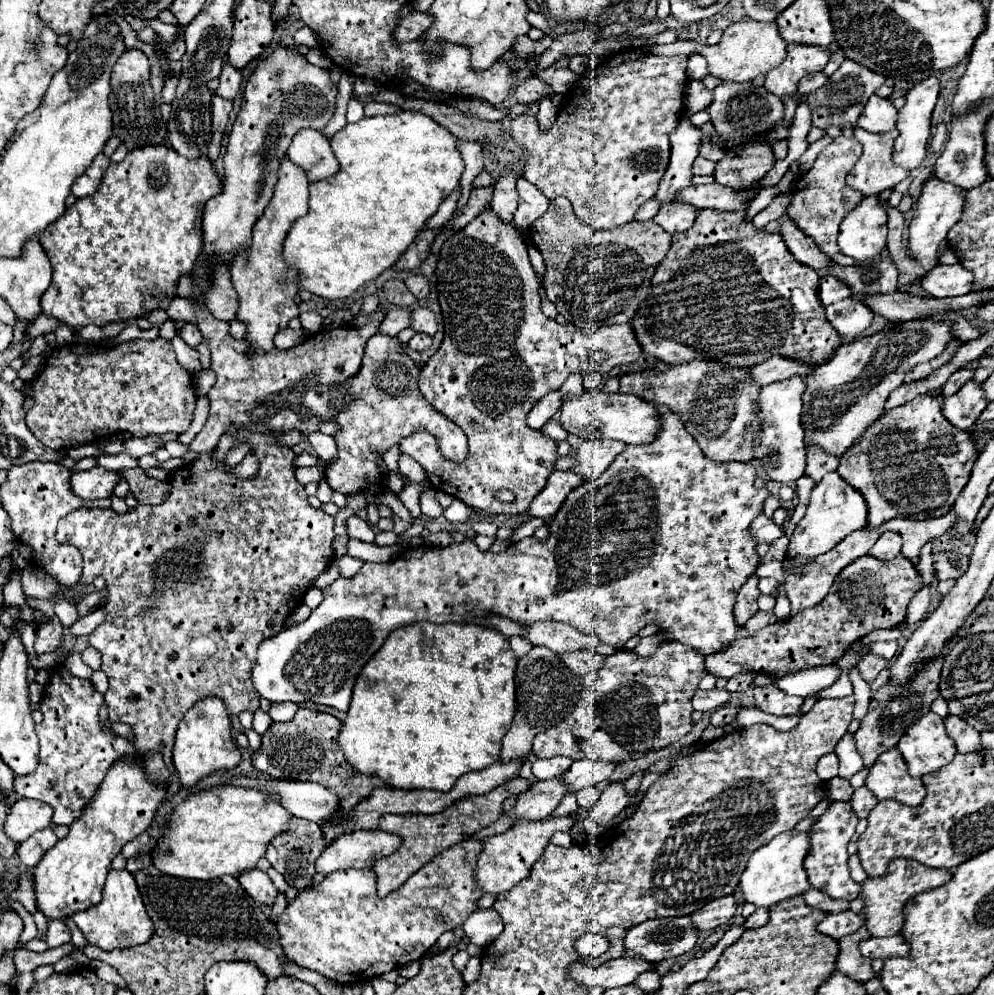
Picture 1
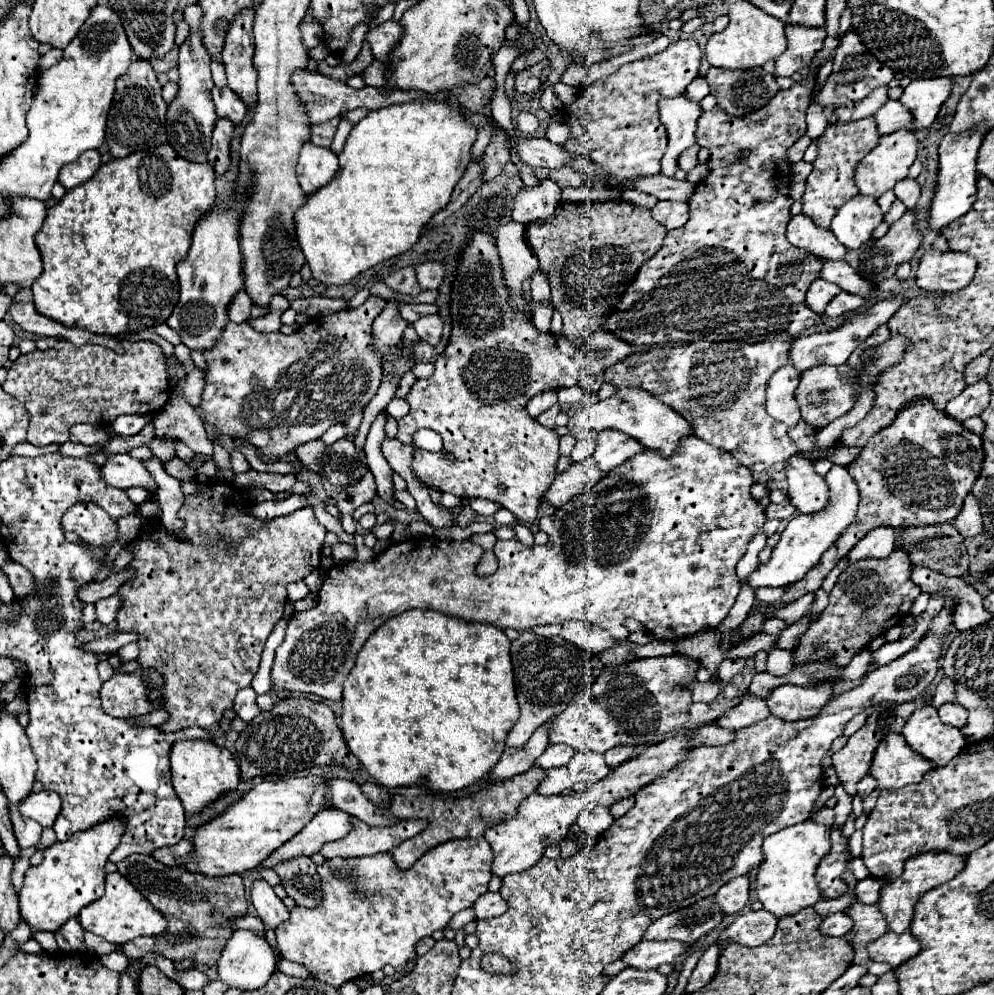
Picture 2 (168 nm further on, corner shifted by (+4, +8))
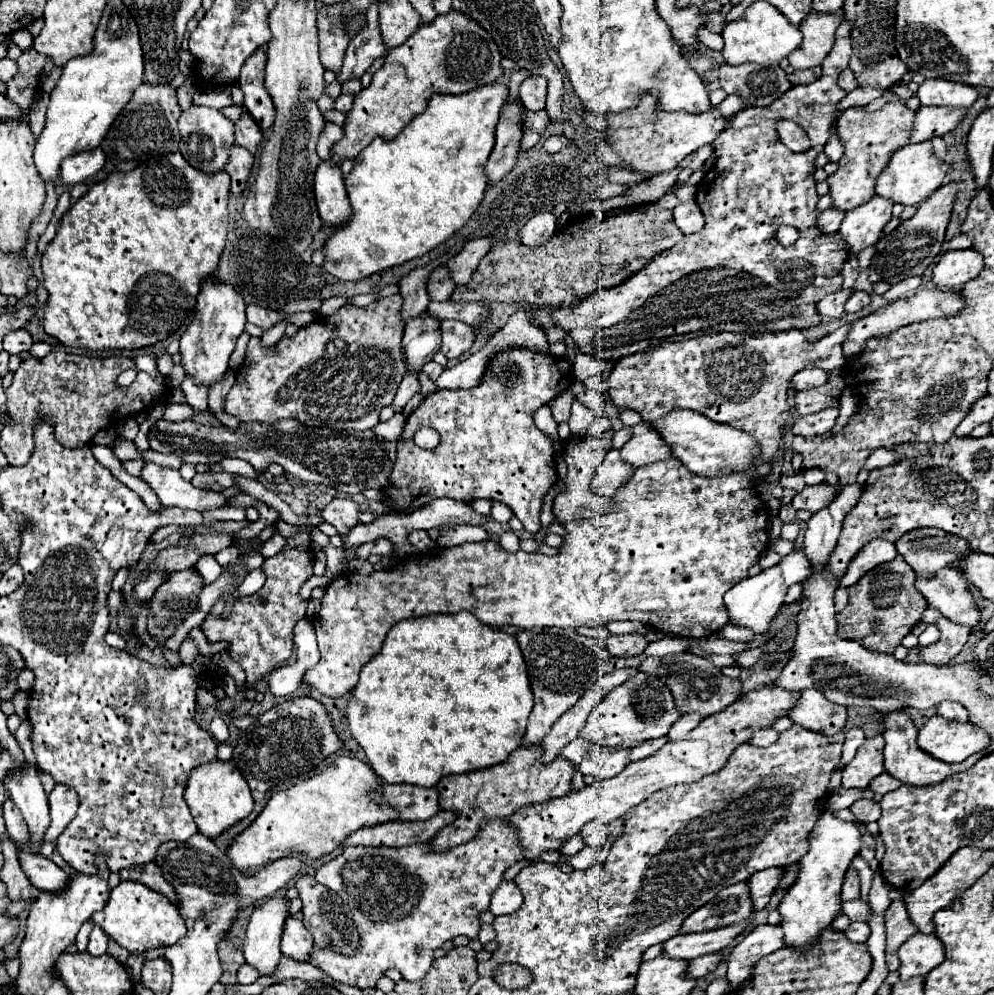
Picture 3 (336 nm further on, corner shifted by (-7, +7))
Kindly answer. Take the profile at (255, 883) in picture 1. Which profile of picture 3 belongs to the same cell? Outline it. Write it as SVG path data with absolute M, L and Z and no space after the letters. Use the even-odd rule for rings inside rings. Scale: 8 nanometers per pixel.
M288 915L284 921L284 929L282 929L282 945L280 945L282 953L296 961L308 961L312 947L314 947L314 939L310 937L302 921Z

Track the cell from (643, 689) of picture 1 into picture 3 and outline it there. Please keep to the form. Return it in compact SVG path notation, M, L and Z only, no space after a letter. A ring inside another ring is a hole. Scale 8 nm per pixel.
M638 673L638 675L630 677L626 683L608 691L598 701L598 705L588 713L588 721L580 729L578 737L590 739L596 745L630 749L640 741L666 737L672 723L678 721L680 717L682 717L682 713L678 711L670 689L666 689L666 685L660 683L656 677Z

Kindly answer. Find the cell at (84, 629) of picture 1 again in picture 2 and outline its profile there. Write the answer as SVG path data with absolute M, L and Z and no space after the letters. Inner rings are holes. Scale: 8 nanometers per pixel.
M117 594L111 596L111 598L99 600L99 602L95 604L95 608L97 608L97 618L99 618L99 622L101 622L103 626L109 626L109 624L115 620L117 610L119 610L119 604L121 604L121 600L119 600Z

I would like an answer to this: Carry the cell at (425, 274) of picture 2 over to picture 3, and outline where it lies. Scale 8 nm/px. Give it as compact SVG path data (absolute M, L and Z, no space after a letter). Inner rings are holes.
M474 239L468 241L462 251L458 251L450 261L446 263L446 269L452 275L452 281L456 285L466 285L472 279L472 273L480 265L482 257L490 251L490 239Z

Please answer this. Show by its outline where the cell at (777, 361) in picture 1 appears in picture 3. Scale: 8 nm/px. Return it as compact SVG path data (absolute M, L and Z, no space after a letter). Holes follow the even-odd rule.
M920 289L912 297L892 301L892 303L884 305L882 309L866 315L866 317L860 317L860 319L852 321L850 331L848 331L848 335L846 335L844 343L842 343L844 359L846 361L854 361L862 353L862 349L864 349L864 345L866 345L868 339L888 337L896 329L900 329L904 325L910 325L910 323L918 323L918 321L926 321L926 319L934 319L934 317L954 315L956 311L962 309L962 305L964 305L964 301L962 301L962 297L956 291L942 291L942 289Z

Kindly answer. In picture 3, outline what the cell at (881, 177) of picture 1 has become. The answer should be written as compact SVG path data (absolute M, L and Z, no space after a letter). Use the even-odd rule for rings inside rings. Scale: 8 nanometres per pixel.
M922 141L922 143L914 143L914 145L910 143L910 145L896 149L890 155L888 165L878 175L876 195L882 195L884 199L890 199L890 201L902 203L902 205L918 205L922 199L932 195L942 185L944 175L946 175L946 165L934 157L930 141Z

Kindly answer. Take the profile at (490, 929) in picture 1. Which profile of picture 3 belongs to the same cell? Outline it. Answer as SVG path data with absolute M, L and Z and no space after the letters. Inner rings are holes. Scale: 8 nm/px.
M502 881L500 887L494 891L492 895L492 903L490 903L490 913L492 915L508 915L514 913L522 907L520 903L520 889L514 883Z

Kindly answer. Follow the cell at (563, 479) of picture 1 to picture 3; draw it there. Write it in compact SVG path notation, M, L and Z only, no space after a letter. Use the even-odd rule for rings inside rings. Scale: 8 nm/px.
M612 449L612 451L608 451L606 459L600 463L600 467L590 483L590 491L596 495L602 495L602 497L612 497L614 491L630 479L632 471L634 471L634 467L626 465L620 459L618 449Z

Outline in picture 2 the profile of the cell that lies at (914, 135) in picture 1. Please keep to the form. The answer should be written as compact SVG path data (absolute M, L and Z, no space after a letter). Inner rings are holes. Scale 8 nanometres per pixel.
M919 78L903 90L899 102L911 108L915 116L915 130L923 130L935 120L941 104L949 98L951 88L951 78Z

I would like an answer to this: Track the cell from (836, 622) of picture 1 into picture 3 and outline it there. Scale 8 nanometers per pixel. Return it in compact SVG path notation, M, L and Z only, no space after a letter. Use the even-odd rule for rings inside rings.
M902 555L868 571L856 585L848 587L848 605L842 613L836 615L838 635L842 639L854 639L870 651L892 653L894 647L898 647L910 629L920 621L922 611L928 607L926 599L916 591L914 583L916 575Z

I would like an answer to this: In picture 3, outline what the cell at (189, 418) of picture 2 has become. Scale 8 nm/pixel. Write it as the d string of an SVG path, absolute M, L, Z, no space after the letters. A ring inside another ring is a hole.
M224 457L222 461L220 461L220 465L222 465L222 469L226 471L226 473L234 473L234 475L244 475L244 477L258 477L256 475L256 471L254 471L254 467L250 467L250 463L246 463L246 461L238 461L238 459L228 459L228 457Z

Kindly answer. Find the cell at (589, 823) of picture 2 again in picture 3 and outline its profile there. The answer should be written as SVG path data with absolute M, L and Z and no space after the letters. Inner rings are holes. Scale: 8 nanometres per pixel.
M588 821L582 831L580 831L582 839L586 841L586 845L590 847L602 847L606 837L608 837L608 825L600 823L600 821Z

